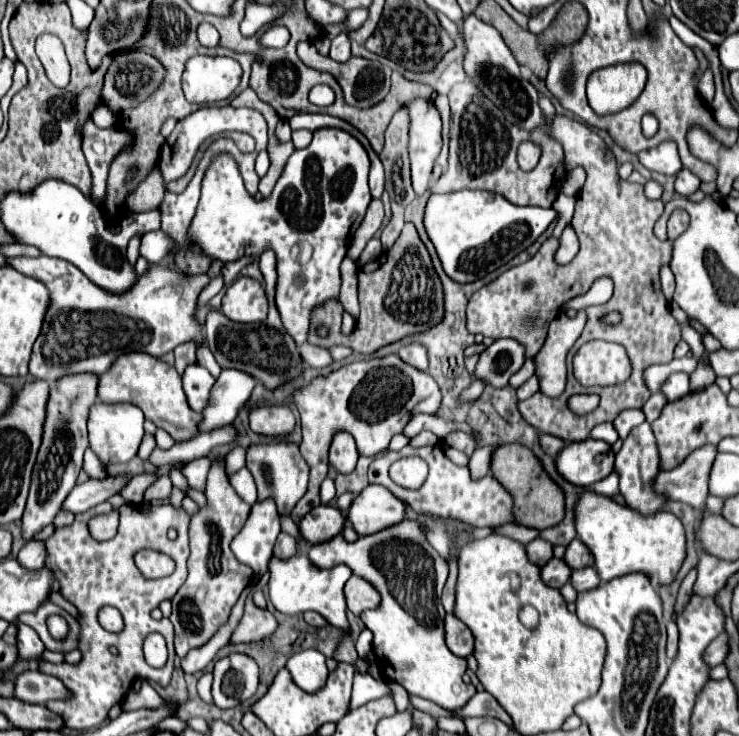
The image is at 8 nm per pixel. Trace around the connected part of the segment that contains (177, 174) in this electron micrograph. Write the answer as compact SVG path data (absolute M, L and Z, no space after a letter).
M205 106L197 112L193 112L191 116L187 116L185 120L179 120L177 126L175 126L175 132L163 144L163 150L161 150L161 156L159 156L159 166L161 166L161 172L163 172L165 184L185 176L187 170L191 168L193 158L197 156L201 144L209 138L215 138L215 136L223 134L223 132L247 132L259 144L255 148L255 154L261 152L261 150L267 150L269 128L267 128L267 122L265 122L261 112L257 112L253 108L233 108L233 106L213 106L213 108L209 108L209 106Z

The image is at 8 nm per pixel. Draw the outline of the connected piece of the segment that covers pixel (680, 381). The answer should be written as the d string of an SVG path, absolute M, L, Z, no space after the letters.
M675 372L675 374L671 374L671 376L667 378L667 382L663 384L661 392L667 396L667 400L669 400L669 402L679 400L681 396L689 394L689 392L691 392L689 374L685 374L685 372Z

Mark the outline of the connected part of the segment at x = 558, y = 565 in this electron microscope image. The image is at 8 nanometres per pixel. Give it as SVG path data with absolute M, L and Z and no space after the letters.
M551 558L543 568L541 568L541 578L551 586L551 588L561 588L571 580L573 568L567 566L567 562L559 558Z

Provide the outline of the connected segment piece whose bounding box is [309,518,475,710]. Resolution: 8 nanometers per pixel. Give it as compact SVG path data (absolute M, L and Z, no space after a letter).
M407 518L407 520L403 520L391 528L385 528L377 534L359 536L357 542L347 542L343 536L335 536L335 540L313 544L309 550L309 560L319 568L347 564L353 570L353 574L369 580L379 590L379 594L381 594L379 610L367 610L360 615L360 618L365 626L373 632L373 652L377 656L381 674L387 680L397 680L413 696L433 700L435 704L439 704L447 710L463 708L471 700L471 696L475 694L475 686L465 684L461 678L467 670L467 660L455 656L445 646L445 632L443 632L445 610L441 604L441 592L443 592L443 586L447 580L447 562L425 540L425 534L417 520Z

